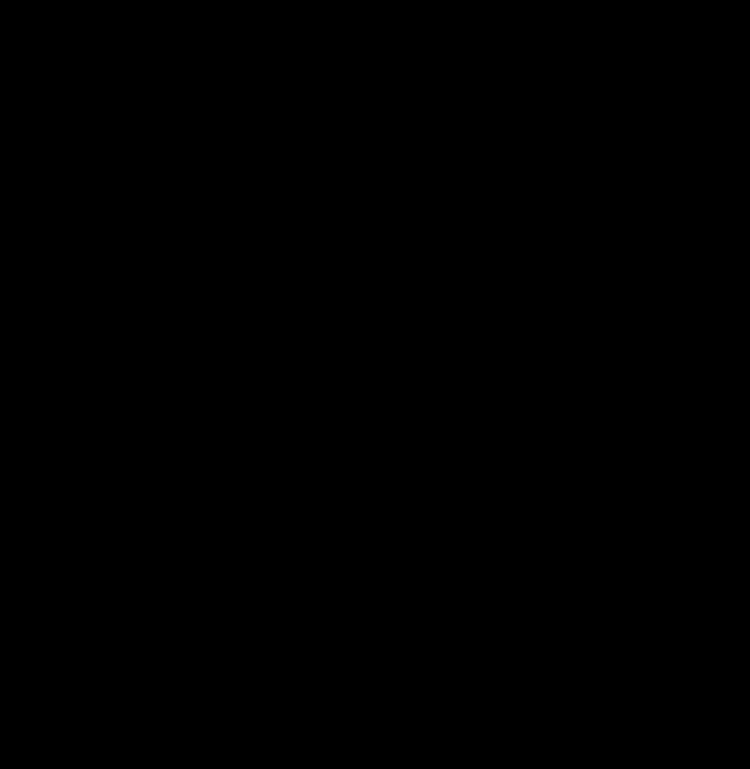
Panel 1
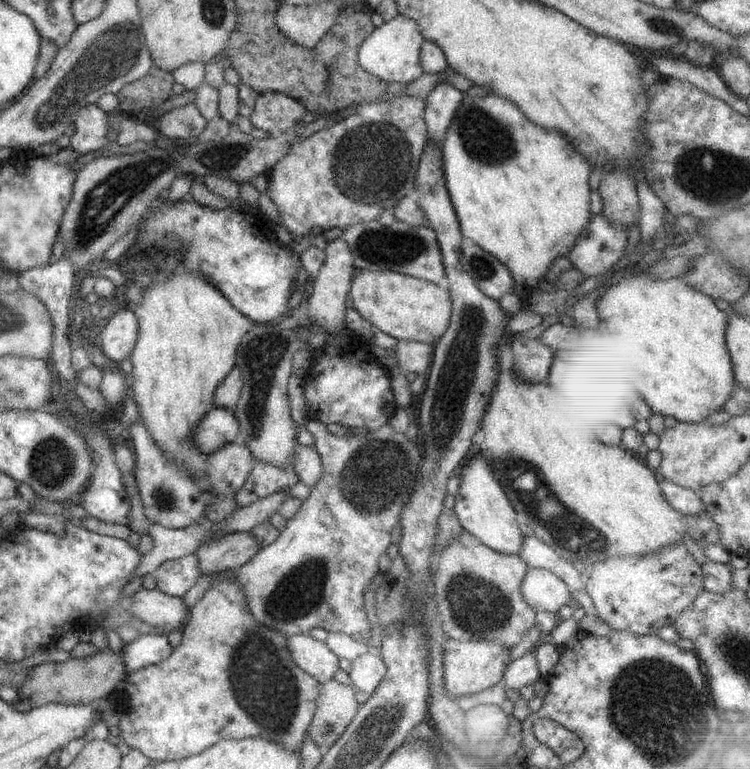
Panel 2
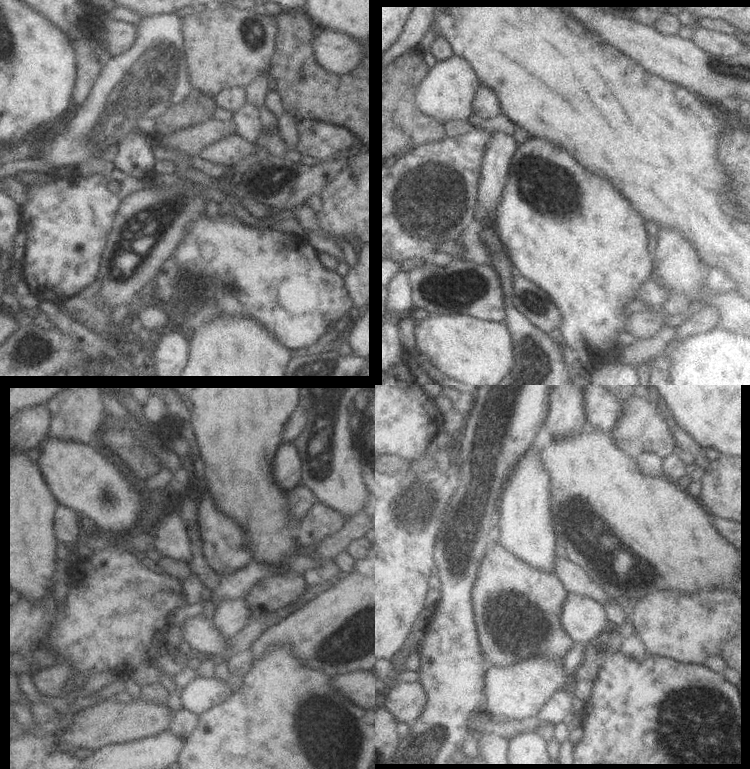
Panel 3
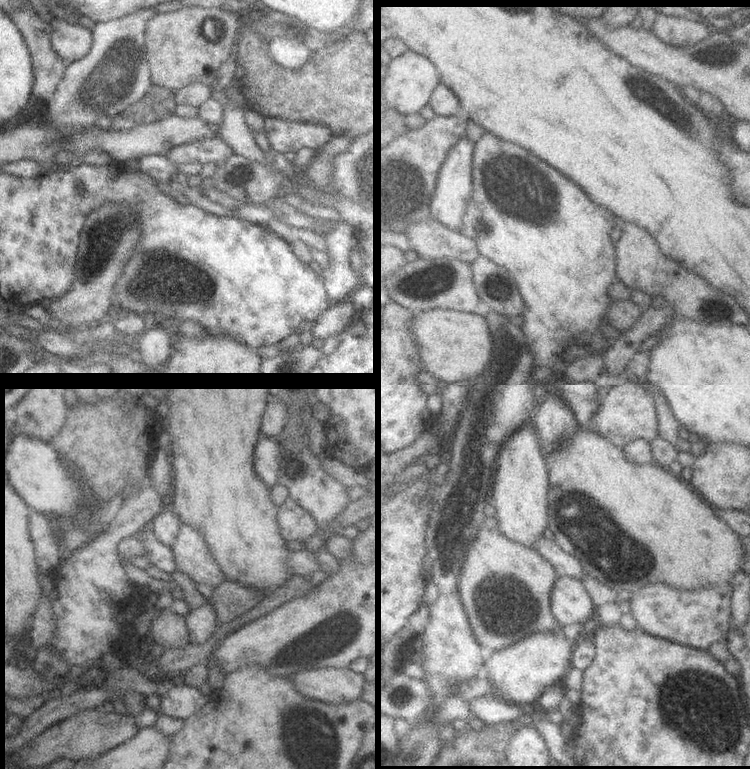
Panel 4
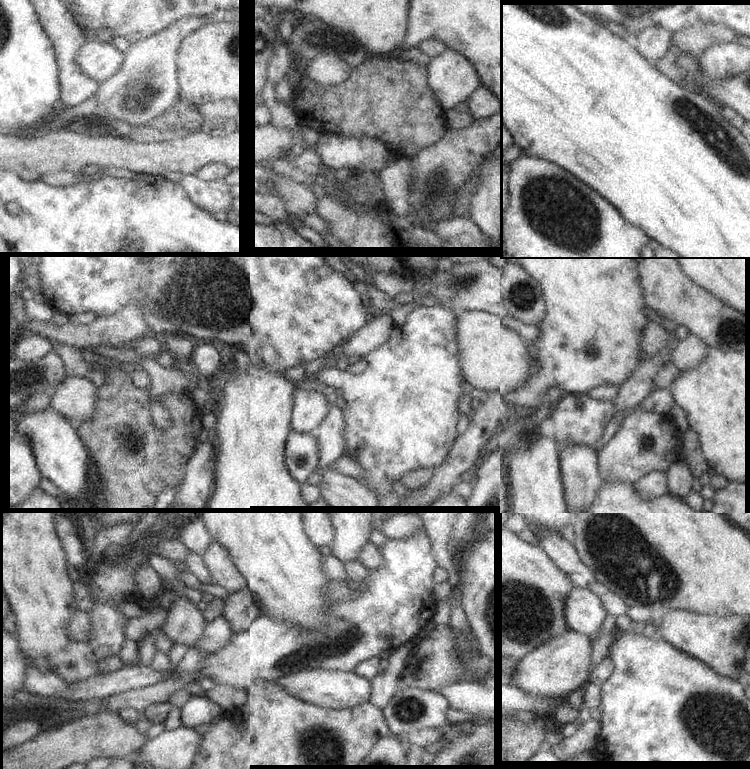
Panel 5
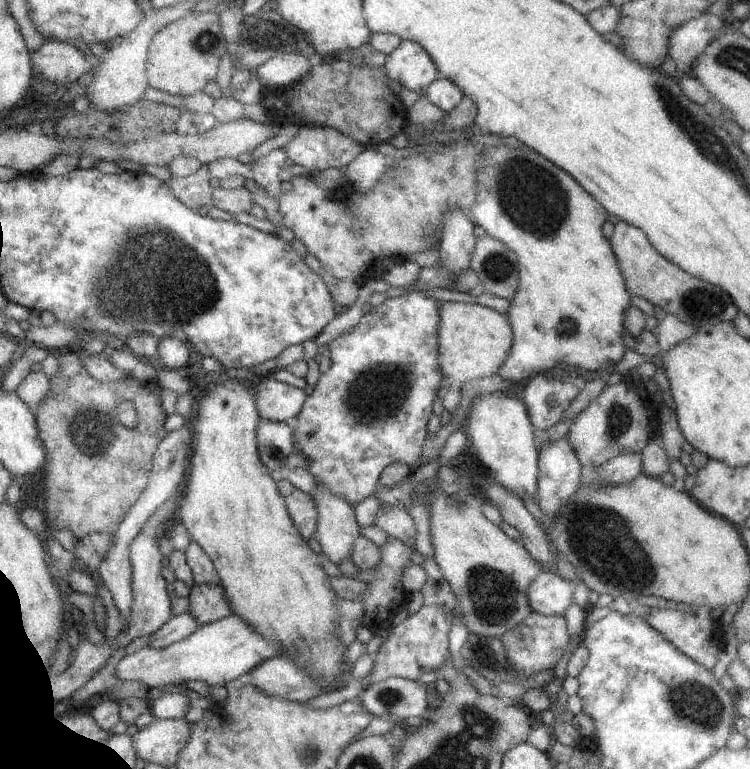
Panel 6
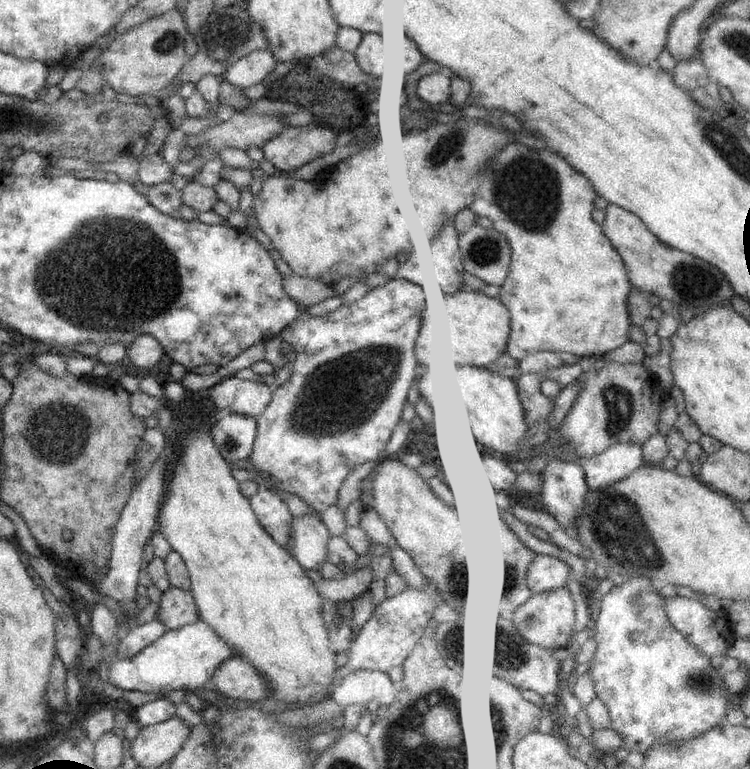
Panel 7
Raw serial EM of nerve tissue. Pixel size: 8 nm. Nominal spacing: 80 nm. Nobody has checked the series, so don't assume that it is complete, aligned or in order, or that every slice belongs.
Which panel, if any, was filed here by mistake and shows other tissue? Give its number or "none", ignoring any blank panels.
none

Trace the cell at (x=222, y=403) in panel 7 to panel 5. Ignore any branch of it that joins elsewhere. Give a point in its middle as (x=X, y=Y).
(x=308, y=408)

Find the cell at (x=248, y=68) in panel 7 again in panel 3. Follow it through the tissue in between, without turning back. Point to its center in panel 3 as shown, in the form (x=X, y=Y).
(x=336, y=53)

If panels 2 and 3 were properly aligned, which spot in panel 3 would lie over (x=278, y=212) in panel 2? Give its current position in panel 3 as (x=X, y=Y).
(x=322, y=239)

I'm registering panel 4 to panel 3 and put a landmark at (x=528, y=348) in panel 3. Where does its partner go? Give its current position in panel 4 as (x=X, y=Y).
(x=497, y=339)

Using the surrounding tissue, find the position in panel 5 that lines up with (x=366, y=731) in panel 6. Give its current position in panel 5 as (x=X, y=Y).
(x=380, y=741)

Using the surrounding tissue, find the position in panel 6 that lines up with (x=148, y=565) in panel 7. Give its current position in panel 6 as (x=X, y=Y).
(x=174, y=561)

